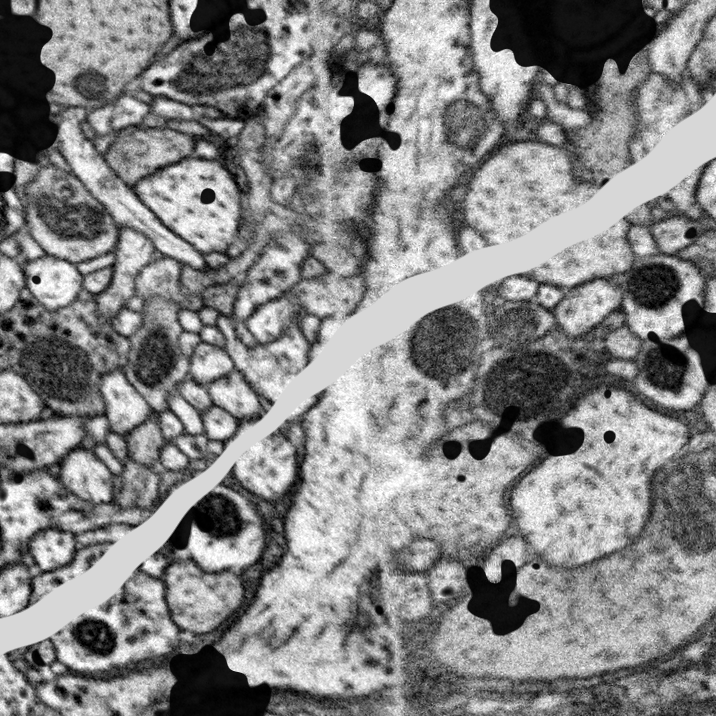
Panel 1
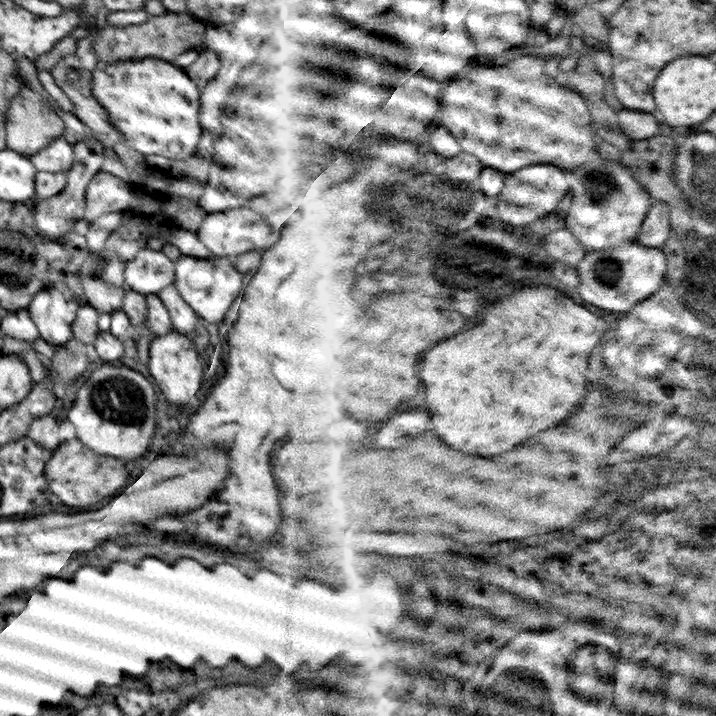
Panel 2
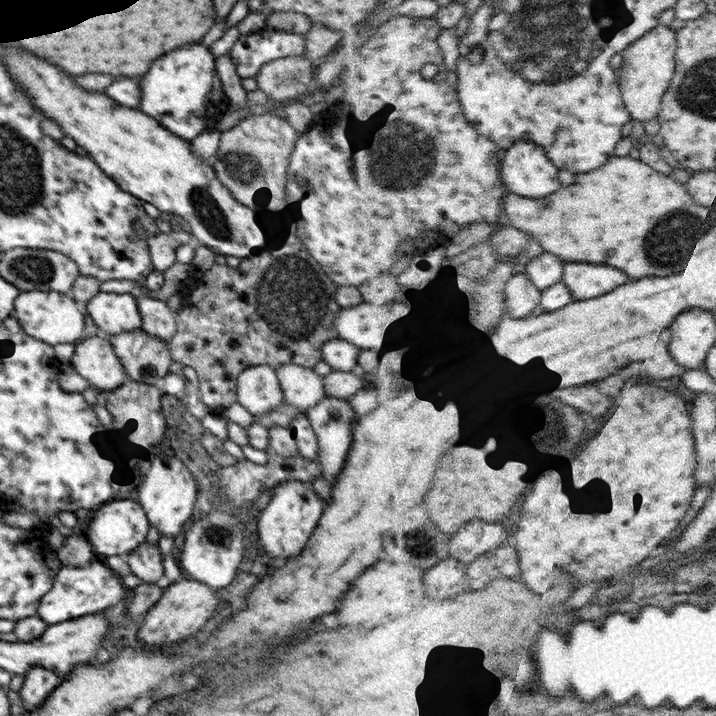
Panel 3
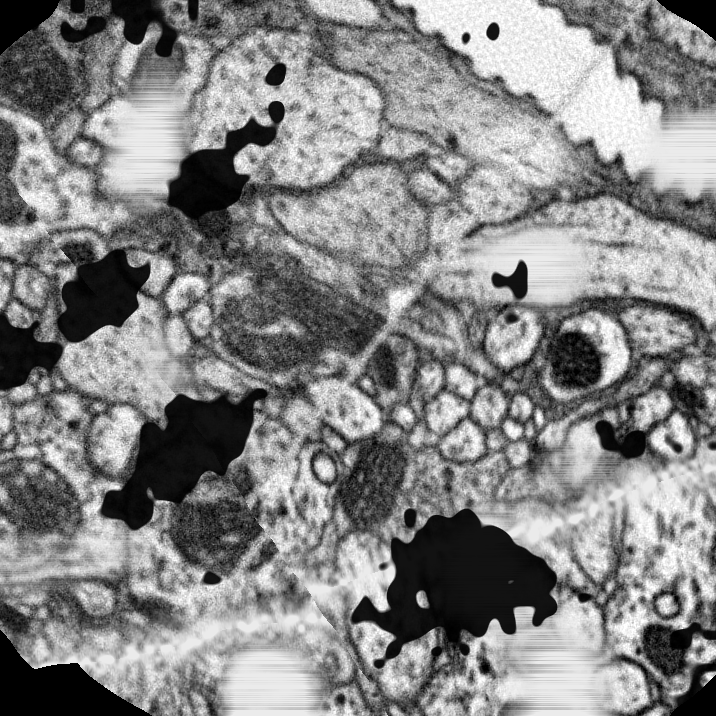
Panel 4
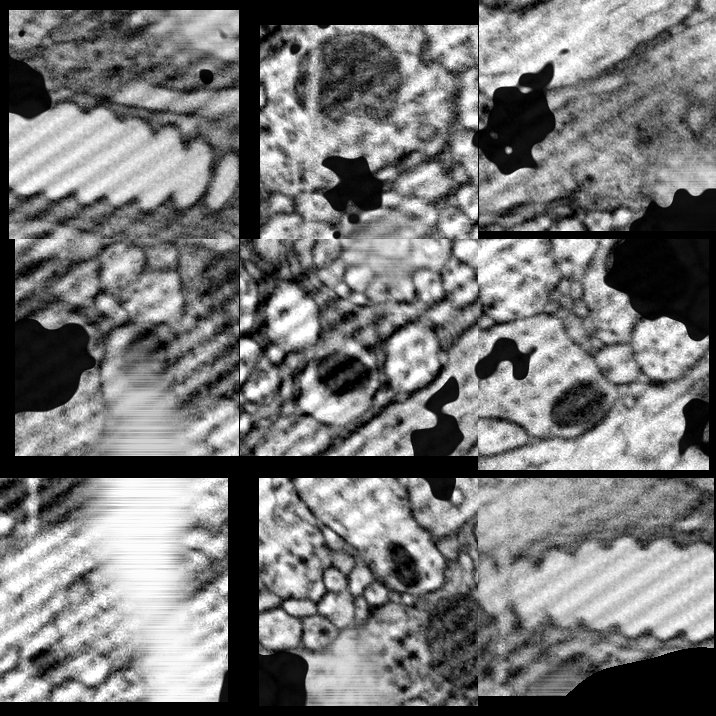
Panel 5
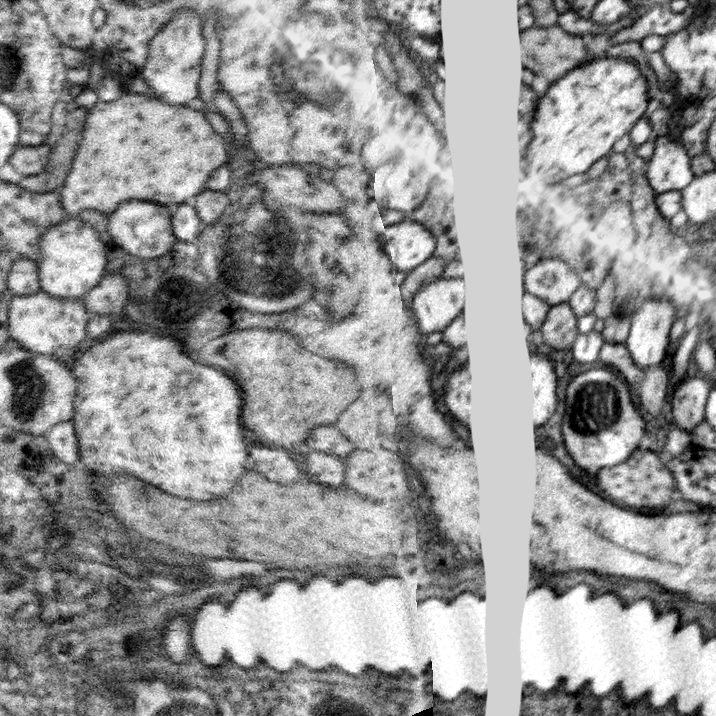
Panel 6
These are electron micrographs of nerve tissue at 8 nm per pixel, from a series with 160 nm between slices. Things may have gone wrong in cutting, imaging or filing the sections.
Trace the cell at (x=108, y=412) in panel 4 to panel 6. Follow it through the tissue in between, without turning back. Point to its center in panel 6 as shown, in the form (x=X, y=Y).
(x=173, y=55)

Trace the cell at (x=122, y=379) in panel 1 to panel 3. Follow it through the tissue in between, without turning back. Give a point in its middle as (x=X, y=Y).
(x=168, y=495)

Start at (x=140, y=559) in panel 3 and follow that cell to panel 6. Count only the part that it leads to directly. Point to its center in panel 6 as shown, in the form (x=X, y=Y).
(x=687, y=397)

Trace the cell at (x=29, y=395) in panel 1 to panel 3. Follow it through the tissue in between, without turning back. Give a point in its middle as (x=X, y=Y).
(x=95, y=360)

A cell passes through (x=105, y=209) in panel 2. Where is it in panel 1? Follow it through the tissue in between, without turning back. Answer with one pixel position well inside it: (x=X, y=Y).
(x=162, y=277)

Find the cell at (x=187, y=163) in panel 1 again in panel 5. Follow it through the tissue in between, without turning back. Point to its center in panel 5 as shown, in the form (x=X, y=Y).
(x=362, y=502)

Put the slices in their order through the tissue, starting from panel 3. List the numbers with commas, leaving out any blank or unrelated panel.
3, 5, 4, 6, 2, 1

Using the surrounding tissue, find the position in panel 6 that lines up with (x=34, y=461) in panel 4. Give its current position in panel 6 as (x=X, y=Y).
(x=128, y=18)

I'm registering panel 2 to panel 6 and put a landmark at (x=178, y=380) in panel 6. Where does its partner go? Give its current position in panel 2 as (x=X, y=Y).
(x=488, y=350)

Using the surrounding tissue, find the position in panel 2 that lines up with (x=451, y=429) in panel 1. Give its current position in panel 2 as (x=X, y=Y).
(x=376, y=286)

